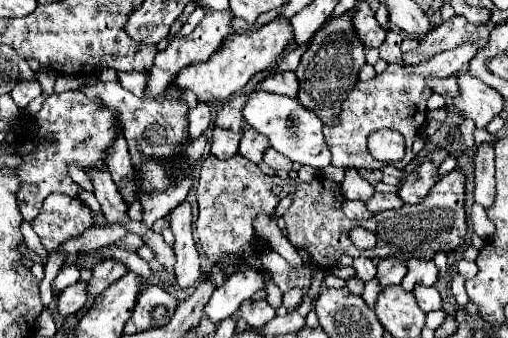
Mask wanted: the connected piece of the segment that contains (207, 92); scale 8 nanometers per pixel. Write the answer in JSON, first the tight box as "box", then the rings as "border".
{"box":[177,18,293,102],"border":[[[275,18],[273,22],[265,24],[255,32],[235,32],[225,40],[225,46],[217,50],[209,62],[193,64],[177,74],[179,90],[191,90],[199,102],[215,102],[227,100],[231,94],[239,94],[245,84],[259,72],[271,68],[279,54],[291,44],[293,30],[289,30],[289,20]]]}

